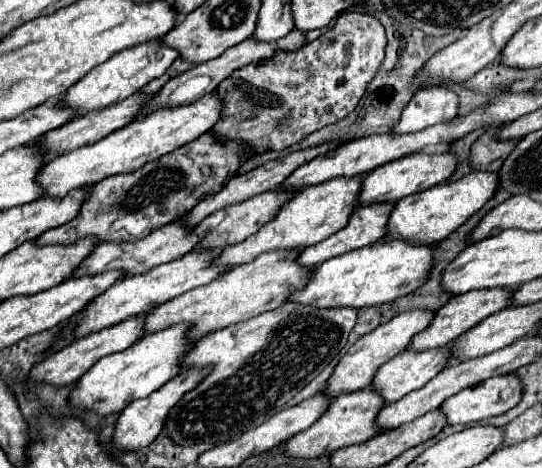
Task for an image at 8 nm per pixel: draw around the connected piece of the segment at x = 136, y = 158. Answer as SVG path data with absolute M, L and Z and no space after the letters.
M213 91L197 99L197 103L189 103L185 107L171 107L165 111L153 111L153 115L145 115L145 119L135 119L133 123L113 131L111 135L101 139L101 143L97 141L89 147L81 147L81 151L69 151L69 155L61 155L49 161L37 175L37 181L45 189L45 195L63 197L71 189L93 185L97 181L103 181L105 177L137 171L147 161L159 159L161 155L175 151L183 143L191 143L199 139L199 135L211 131L217 119L221 119L221 107L221 97L217 95L217 91Z

